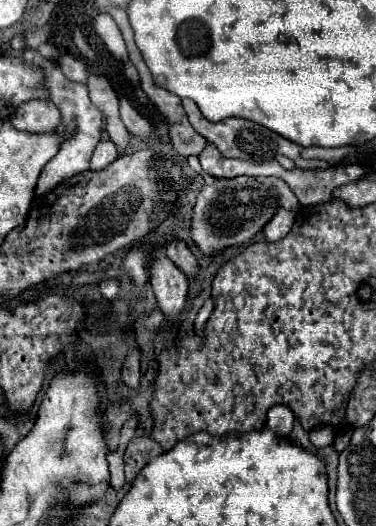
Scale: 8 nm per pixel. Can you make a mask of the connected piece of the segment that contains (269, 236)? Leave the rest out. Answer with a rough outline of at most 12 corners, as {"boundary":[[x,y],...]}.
{"boundary":[[278,207],[264,225],[268,243],[284,239],[294,223],[294,211]]}

